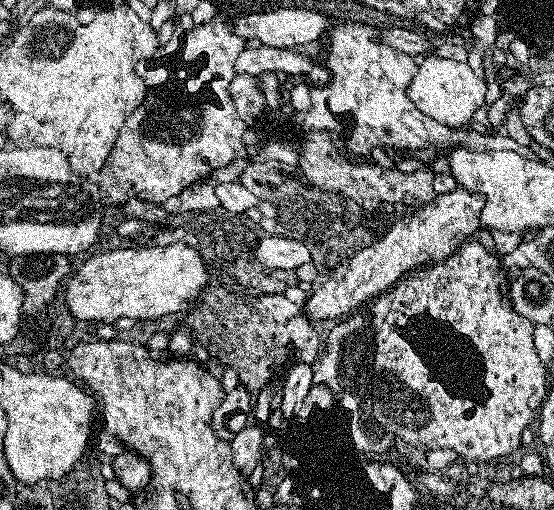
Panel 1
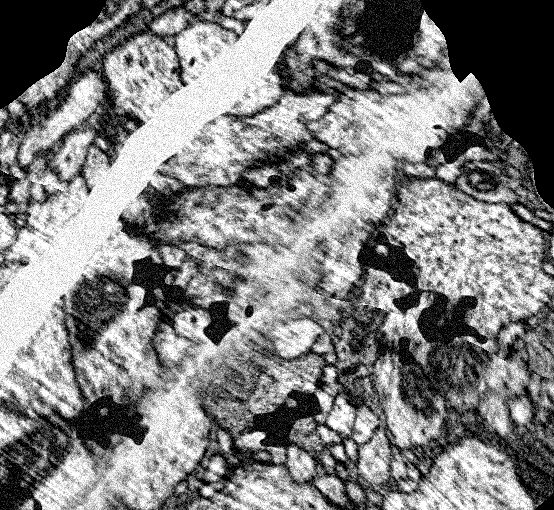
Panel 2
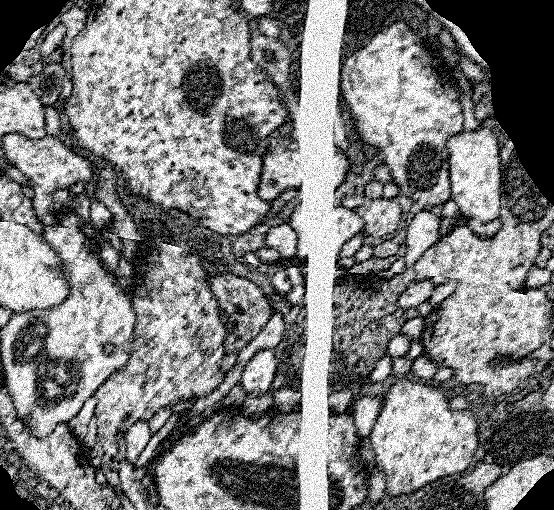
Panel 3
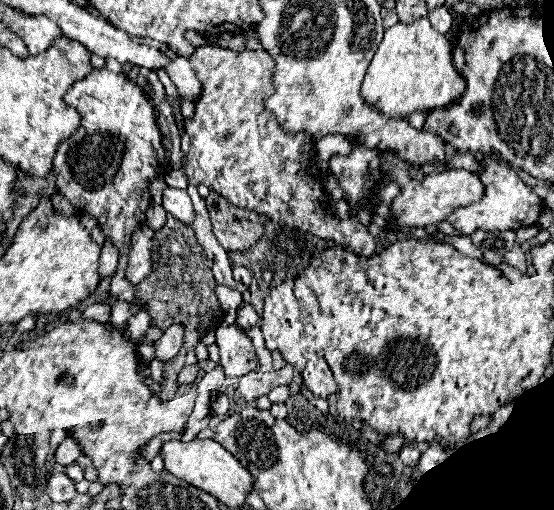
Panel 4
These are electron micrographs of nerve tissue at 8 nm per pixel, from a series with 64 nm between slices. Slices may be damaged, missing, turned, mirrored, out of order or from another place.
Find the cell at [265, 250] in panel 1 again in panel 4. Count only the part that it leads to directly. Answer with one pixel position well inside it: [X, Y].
[241, 274]

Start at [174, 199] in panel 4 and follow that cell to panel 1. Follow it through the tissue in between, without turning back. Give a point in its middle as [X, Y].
[237, 197]

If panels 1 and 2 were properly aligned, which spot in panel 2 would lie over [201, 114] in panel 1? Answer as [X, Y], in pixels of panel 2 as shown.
[123, 267]

